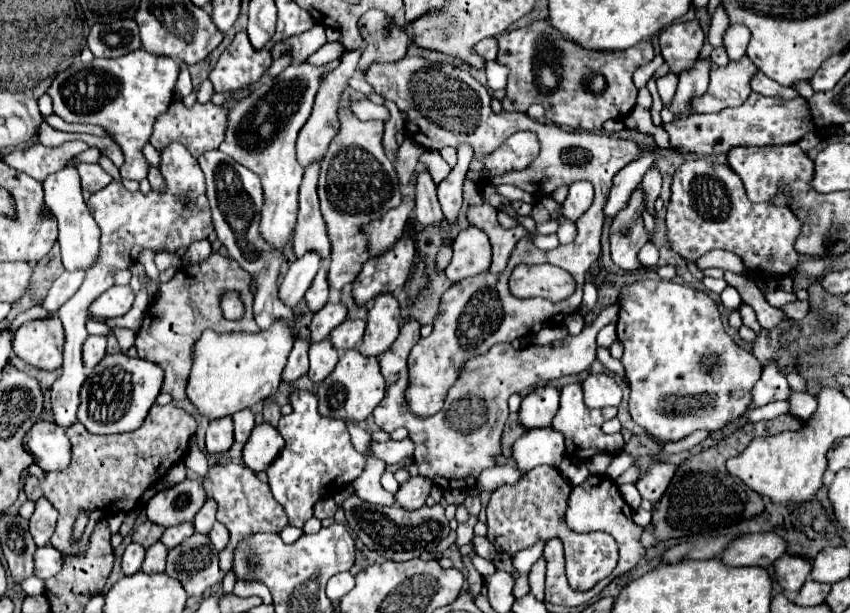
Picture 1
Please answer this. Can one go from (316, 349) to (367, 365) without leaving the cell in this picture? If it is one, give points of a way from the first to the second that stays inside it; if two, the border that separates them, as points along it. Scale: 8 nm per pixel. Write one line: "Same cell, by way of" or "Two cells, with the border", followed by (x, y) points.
Two cells, with the border (318, 384), (323, 382), (333, 372), (339, 361), (340, 353)

